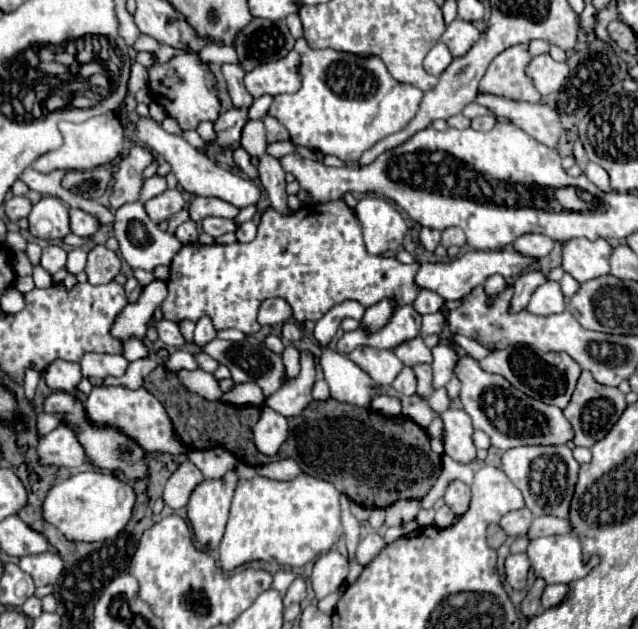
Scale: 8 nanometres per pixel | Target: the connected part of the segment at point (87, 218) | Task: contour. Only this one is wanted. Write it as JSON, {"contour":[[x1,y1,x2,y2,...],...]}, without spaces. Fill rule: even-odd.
{"contour":[[69,209,69,215,71,215,71,231,75,235,91,237,97,233,99,221,95,221,95,217,91,217,89,213,85,213,81,209]]}

